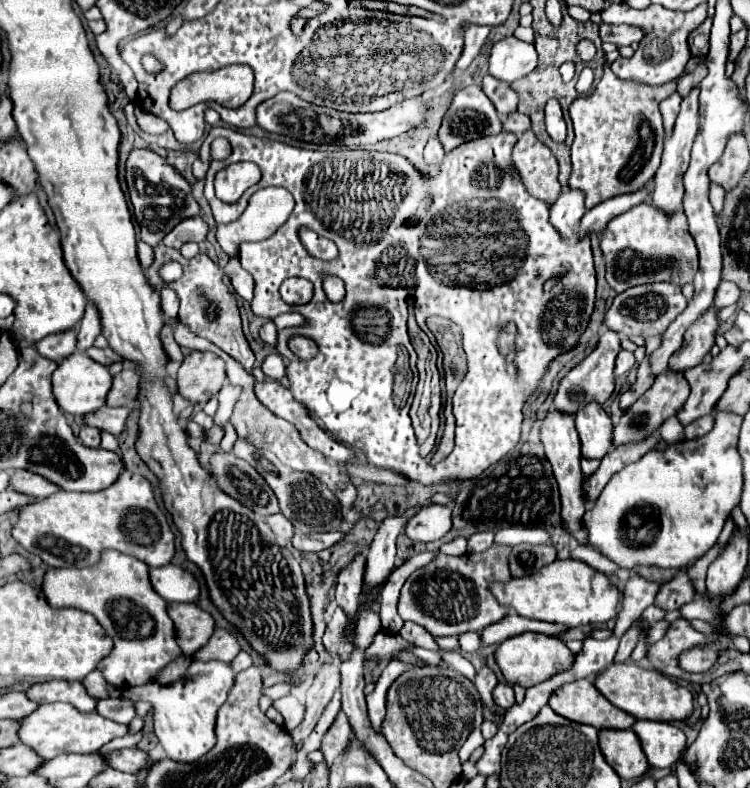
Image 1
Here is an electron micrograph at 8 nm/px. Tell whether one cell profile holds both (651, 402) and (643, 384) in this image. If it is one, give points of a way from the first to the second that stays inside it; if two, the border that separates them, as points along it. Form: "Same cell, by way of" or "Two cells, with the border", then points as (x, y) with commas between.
Two cells, with the border (621, 411), (630, 409), (639, 398), (643, 397), (643, 394), (647, 393), (647, 390), (651, 389), (657, 374)

